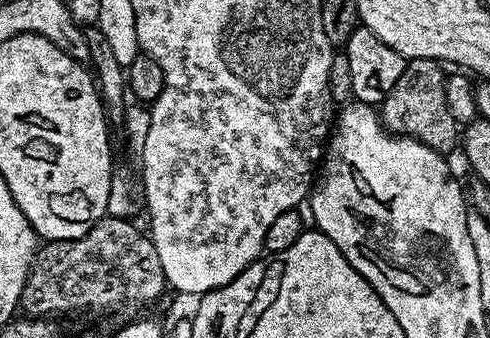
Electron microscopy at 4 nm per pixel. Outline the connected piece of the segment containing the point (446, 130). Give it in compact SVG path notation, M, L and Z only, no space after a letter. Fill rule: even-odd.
M408 61L399 82L391 86L391 94L379 105L379 119L387 131L395 136L410 136L431 150L449 154L456 142L458 145L459 126L446 106L445 78L444 67L438 61Z

